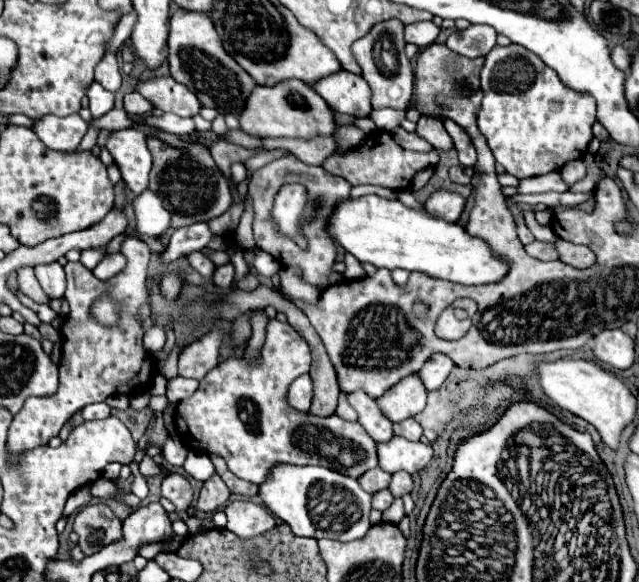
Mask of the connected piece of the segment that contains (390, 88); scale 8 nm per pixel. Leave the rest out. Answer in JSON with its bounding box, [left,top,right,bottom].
[353,19,413,109]

